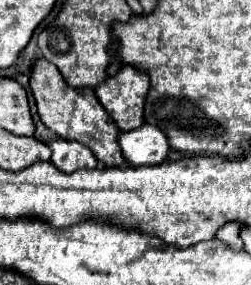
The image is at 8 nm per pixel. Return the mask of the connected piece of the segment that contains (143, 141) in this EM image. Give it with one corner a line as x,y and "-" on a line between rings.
141,125
133,131
119,135
119,147
131,167
155,165
167,159
169,143
163,131
155,125

